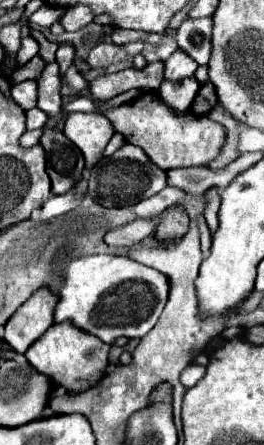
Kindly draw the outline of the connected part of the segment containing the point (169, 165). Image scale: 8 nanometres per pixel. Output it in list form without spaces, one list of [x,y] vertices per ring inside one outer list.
[[[144,91],[134,101],[124,103],[120,107],[110,107],[106,115],[114,129],[124,135],[126,141],[138,145],[148,153],[150,161],[154,161],[160,169],[174,169],[174,167],[194,167],[206,165],[212,161],[224,143],[224,127],[210,121],[208,117],[192,117],[192,115],[178,115],[176,111],[168,109],[154,91]]]

